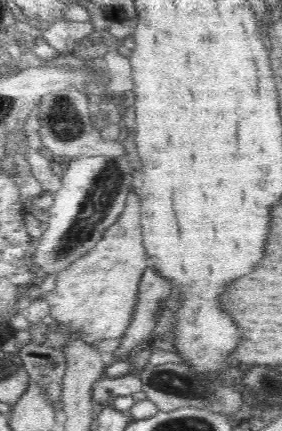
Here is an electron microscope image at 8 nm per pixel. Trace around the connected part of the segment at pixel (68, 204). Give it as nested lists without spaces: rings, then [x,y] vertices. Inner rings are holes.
[[[90,156],[71,160],[69,166],[63,169],[63,175],[60,178],[61,187],[53,194],[53,202],[48,208],[48,227],[37,239],[38,244],[32,250],[29,256],[31,262],[37,263],[45,271],[45,279],[48,275],[54,275],[55,279],[60,271],[67,269],[76,259],[89,253],[103,237],[103,233],[119,219],[123,213],[125,201],[131,191],[133,175],[129,161],[125,156]]]

